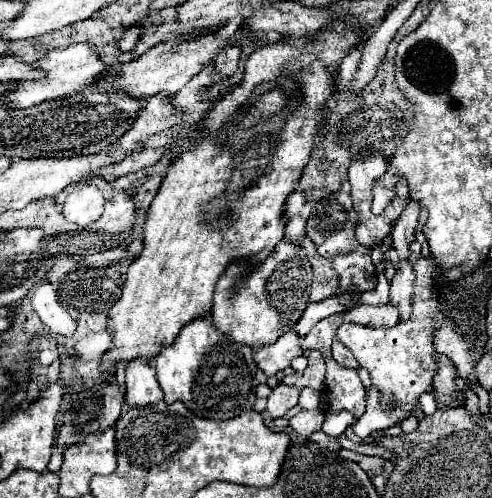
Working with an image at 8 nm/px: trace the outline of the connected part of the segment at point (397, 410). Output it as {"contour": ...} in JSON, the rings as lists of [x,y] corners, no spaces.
{"contour":[[[420,258],[414,264],[414,308],[408,322],[400,322],[394,328],[366,328],[344,322],[336,330],[338,340],[352,350],[358,364],[366,368],[372,378],[372,386],[366,392],[366,412],[352,426],[352,430],[360,438],[368,438],[372,432],[400,424],[410,412],[420,410],[418,398],[424,392],[432,390],[434,372],[438,372],[434,360],[434,356],[438,354],[434,350],[434,324],[438,324],[438,294],[434,288],[434,270],[434,264],[430,264],[426,258]]]}

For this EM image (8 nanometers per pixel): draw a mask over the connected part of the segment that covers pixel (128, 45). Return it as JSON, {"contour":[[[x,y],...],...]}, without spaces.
{"contour":[[[132,26],[132,28],[128,28],[126,30],[126,34],[122,36],[122,40],[118,42],[120,44],[120,50],[124,50],[124,52],[130,52],[130,50],[134,50],[136,48],[136,44],[140,42],[140,38],[142,38],[142,28],[140,26]]]}

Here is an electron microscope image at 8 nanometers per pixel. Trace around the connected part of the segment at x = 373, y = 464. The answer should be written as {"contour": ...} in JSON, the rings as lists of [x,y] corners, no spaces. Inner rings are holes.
{"contour":[[[340,450],[338,454],[340,454],[342,458],[350,458],[350,460],[358,462],[370,478],[374,478],[376,474],[380,474],[380,472],[384,470],[384,464],[386,464],[384,458],[378,458],[378,456],[362,456],[362,454],[354,454],[354,452],[350,452],[350,450]]]}

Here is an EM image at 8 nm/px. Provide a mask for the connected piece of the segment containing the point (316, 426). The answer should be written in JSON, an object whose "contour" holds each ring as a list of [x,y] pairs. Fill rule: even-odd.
{"contour":[[[316,408],[316,410],[302,410],[294,418],[290,418],[290,426],[298,434],[302,434],[306,438],[310,438],[314,432],[318,432],[322,428],[322,422],[324,422],[324,412],[320,408]]]}

